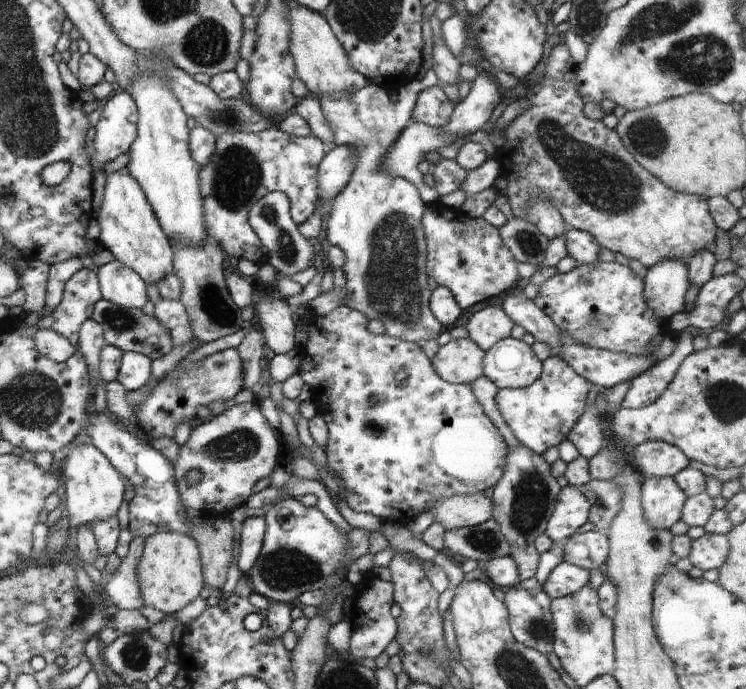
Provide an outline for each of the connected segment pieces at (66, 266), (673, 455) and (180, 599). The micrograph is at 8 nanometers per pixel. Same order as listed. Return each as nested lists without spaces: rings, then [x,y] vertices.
[[[80,257],[70,258],[69,260],[50,265],[47,281],[47,300],[45,302],[46,311],[52,311],[60,304],[65,283],[80,268],[83,268]]]
[[[648,440],[634,447],[633,452],[641,478],[674,477],[690,464],[690,460],[678,448],[666,442]]]
[[[158,532],[147,537],[136,575],[145,606],[165,614],[182,610],[200,597],[203,588],[201,558],[194,538],[182,532]]]

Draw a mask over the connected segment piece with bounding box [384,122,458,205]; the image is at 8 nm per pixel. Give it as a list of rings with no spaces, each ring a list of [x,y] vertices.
[[[413,122],[400,134],[399,140],[392,144],[392,148],[386,152],[386,156],[384,156],[384,170],[390,176],[398,176],[398,178],[404,178],[410,184],[414,184],[418,188],[418,194],[420,194],[420,198],[422,198],[425,205],[435,203],[438,200],[439,193],[435,188],[430,188],[424,183],[423,174],[418,170],[418,164],[425,160],[424,156],[428,152],[439,153],[440,148],[450,146],[450,144],[456,141],[458,141],[458,138],[444,136],[444,132],[440,132],[440,127],[432,128],[428,124]]]

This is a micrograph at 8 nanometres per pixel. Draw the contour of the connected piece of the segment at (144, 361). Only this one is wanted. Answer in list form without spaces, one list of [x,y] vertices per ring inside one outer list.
[[[122,351],[117,381],[128,393],[138,390],[138,388],[145,386],[151,378],[151,362],[148,356]]]

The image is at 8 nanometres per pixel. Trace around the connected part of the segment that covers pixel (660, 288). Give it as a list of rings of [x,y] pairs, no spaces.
[[[662,260],[646,270],[644,276],[644,301],[660,318],[670,320],[683,312],[685,296],[689,289],[688,264],[682,260]]]

